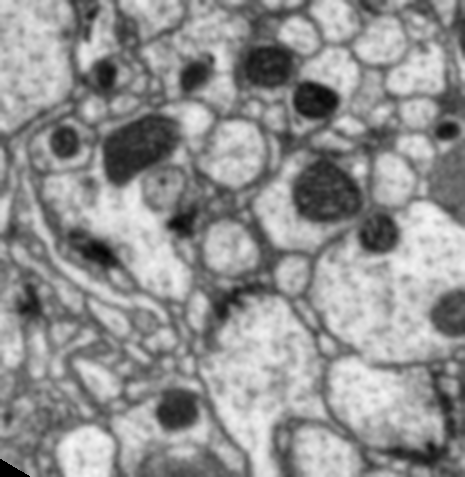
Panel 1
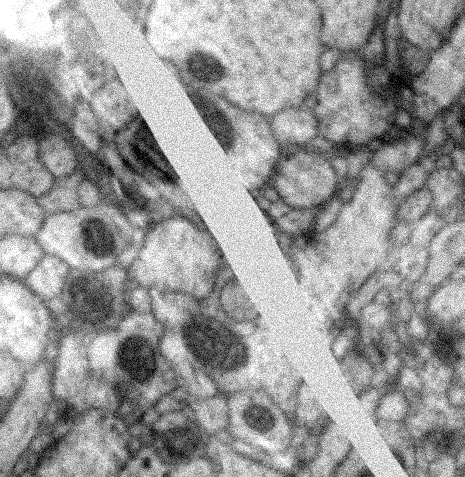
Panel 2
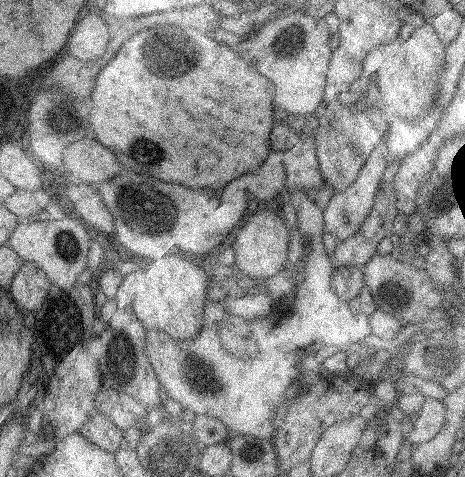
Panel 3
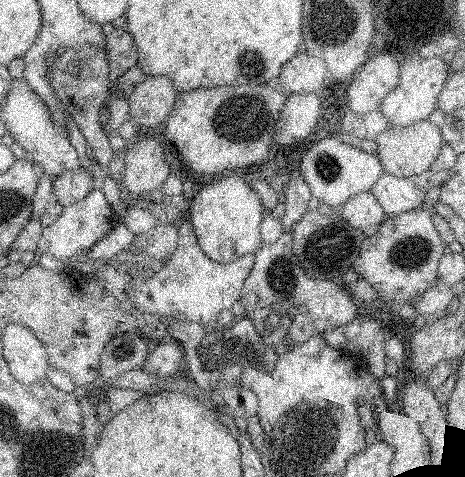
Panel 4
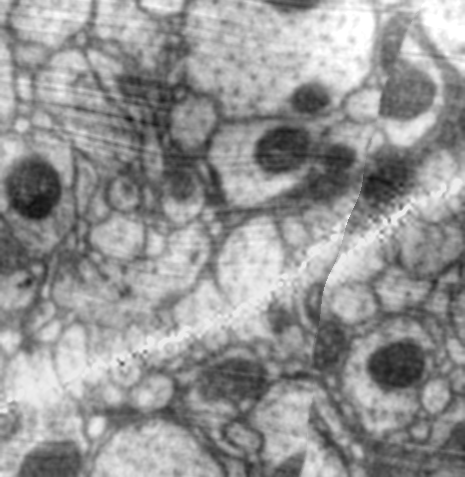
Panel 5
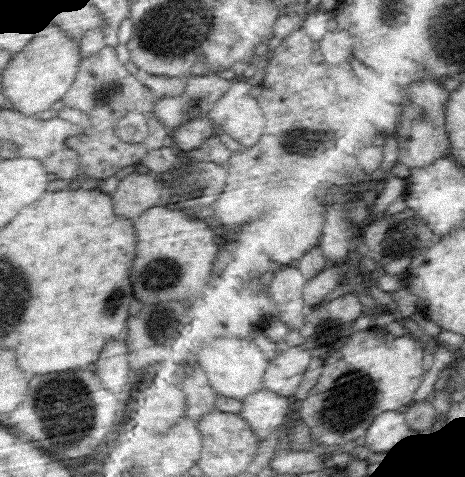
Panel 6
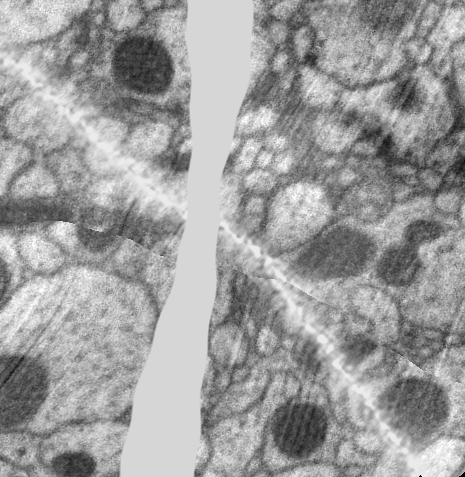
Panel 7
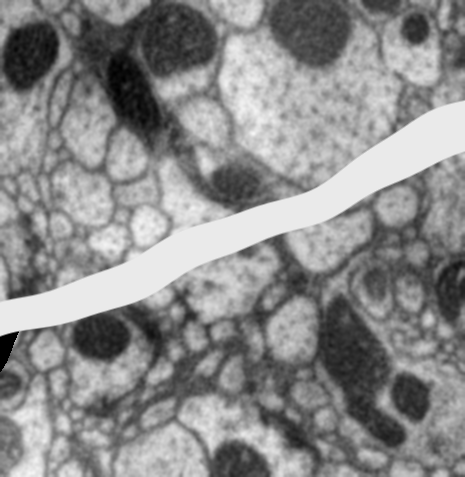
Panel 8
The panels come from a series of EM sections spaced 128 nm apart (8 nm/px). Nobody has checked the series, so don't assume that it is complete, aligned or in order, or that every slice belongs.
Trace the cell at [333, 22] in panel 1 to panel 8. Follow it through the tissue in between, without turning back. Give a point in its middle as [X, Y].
[110, 244]

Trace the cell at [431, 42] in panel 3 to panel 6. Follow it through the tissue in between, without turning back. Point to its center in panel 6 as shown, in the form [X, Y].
[40, 74]

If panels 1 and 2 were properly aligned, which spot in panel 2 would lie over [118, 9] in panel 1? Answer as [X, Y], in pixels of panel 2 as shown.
[120, 464]

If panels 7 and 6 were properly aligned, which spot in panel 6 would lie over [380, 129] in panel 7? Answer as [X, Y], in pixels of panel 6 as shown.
[408, 208]

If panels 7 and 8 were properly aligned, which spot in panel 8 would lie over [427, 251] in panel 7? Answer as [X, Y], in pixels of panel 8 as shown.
[398, 418]

